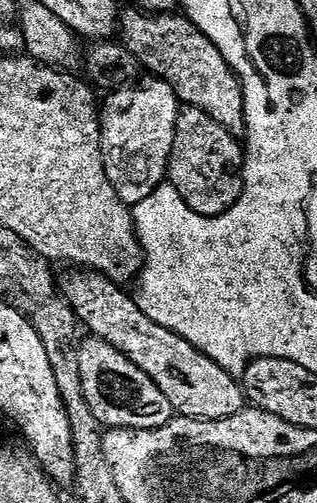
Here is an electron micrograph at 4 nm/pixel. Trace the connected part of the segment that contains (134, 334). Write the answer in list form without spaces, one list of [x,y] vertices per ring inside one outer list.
[[[74,270],[71,273],[63,279],[60,278],[58,285],[63,299],[73,310],[79,325],[85,331],[87,328],[90,331],[87,333],[91,337],[106,340],[108,346],[114,346],[116,350],[120,350],[120,354],[124,354],[135,366],[144,370],[144,374],[148,374],[148,378],[152,378],[152,382],[156,382],[156,386],[160,386],[160,394],[164,394],[164,398],[168,398],[168,402],[172,402],[178,416],[190,416],[193,420],[223,420],[232,418],[232,414],[247,407],[246,393],[243,392],[241,383],[235,377],[229,376],[220,366],[216,366],[216,362],[212,362],[203,352],[196,350],[194,346],[184,338],[177,336],[172,330],[152,322],[152,318],[148,318],[142,313],[137,299],[131,293],[129,296],[126,290],[115,284],[113,280],[109,280],[97,272]]]

